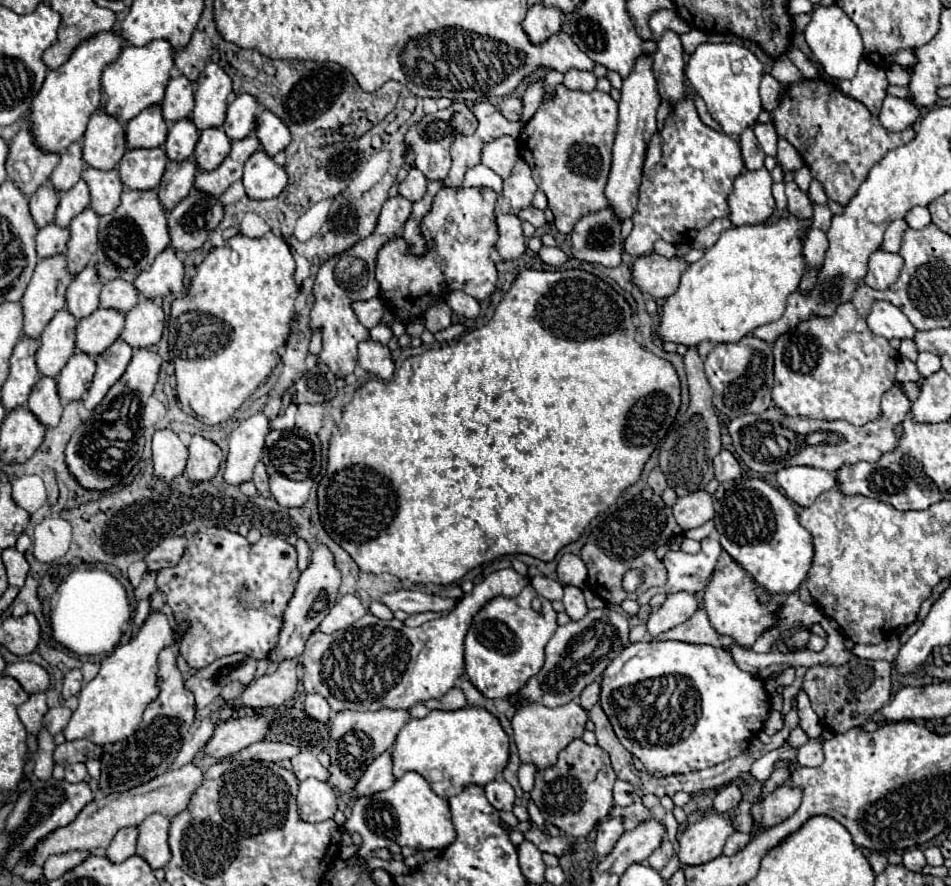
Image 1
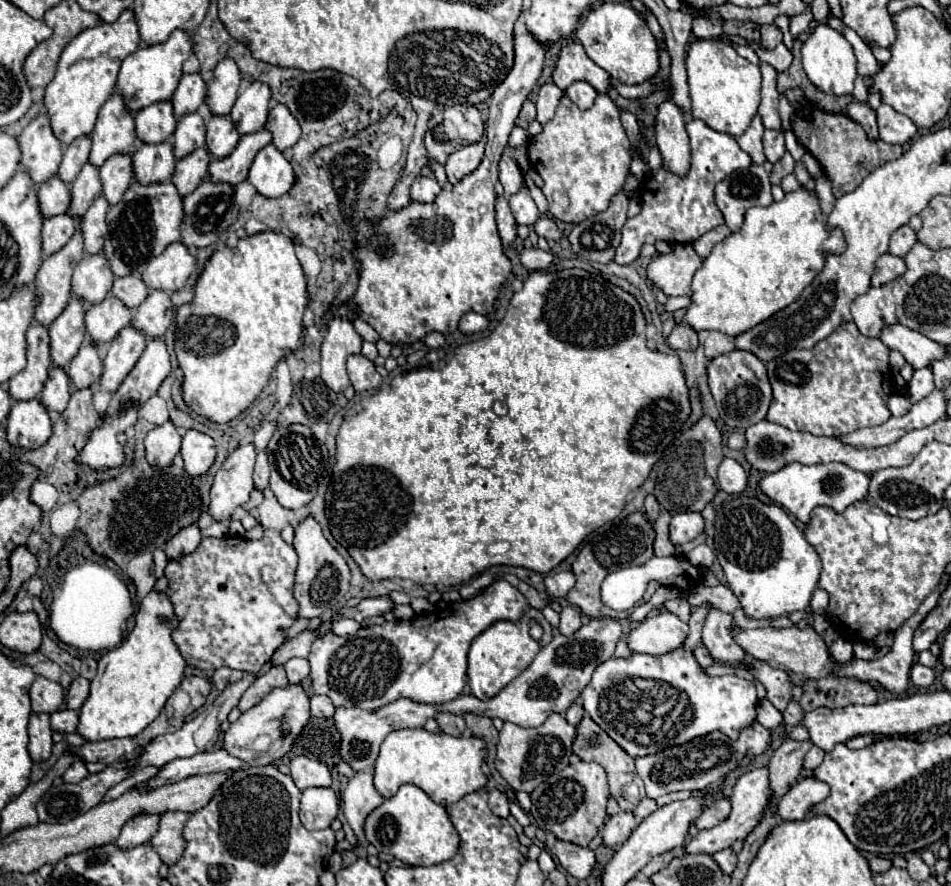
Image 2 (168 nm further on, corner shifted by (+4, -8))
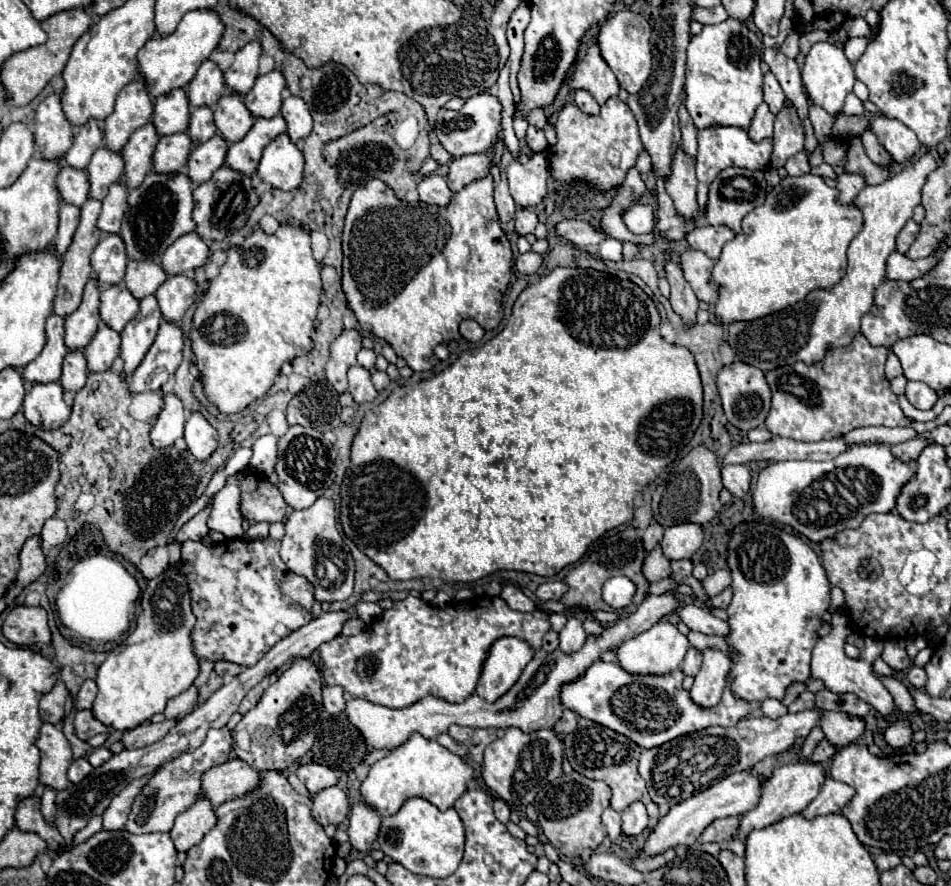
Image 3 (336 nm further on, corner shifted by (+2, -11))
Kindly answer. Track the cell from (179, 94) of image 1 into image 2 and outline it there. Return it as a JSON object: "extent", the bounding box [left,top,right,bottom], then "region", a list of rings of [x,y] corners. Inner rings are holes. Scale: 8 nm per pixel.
{"extent":[171,73,207,115],"region":[[[189,73],[183,75],[179,81],[179,87],[175,89],[171,101],[175,107],[175,115],[187,115],[187,113],[195,113],[197,107],[205,101],[205,91],[207,85],[201,77],[201,73]]]}

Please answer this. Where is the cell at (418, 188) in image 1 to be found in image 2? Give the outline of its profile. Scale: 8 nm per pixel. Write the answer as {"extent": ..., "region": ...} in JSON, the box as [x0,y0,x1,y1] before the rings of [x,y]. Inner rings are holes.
{"extent":[411,175,441,203],"region":[[[421,175],[411,185],[411,199],[419,203],[433,203],[439,193],[441,193],[441,185],[435,181],[435,177]]]}

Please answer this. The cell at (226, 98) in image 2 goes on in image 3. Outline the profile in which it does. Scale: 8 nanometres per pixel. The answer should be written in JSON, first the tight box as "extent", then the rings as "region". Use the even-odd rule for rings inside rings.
{"extent":[223,42,261,96],"region":[[[257,42],[245,44],[237,54],[229,70],[223,74],[225,84],[229,92],[245,96],[257,78],[257,68],[259,68],[259,56],[261,56],[261,46]]]}

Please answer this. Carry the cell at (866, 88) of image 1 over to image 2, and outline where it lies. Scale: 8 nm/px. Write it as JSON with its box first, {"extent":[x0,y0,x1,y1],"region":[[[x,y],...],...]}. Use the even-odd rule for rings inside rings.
{"extent":[847,101,879,141],"region":[[[853,101],[847,111],[849,111],[849,117],[863,127],[863,131],[867,133],[867,137],[869,137],[871,141],[877,141],[877,139],[879,139],[877,123],[875,123],[875,111],[873,111],[867,103]]]}

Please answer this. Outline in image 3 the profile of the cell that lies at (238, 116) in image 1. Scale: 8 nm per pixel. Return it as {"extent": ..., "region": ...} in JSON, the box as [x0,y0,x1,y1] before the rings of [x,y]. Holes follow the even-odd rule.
{"extent":[243,70,285,118],"region":[[[273,70],[255,80],[255,86],[245,94],[243,102],[255,118],[273,118],[281,108],[281,94],[285,90],[285,78]]]}

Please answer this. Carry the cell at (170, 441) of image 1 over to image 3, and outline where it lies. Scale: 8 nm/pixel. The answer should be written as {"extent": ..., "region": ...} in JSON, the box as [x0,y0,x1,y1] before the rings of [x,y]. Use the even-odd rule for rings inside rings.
{"extent":[151,394,185,448],"region":[[[167,394],[165,396],[165,408],[151,428],[151,444],[155,448],[173,446],[175,440],[183,438],[183,426],[185,426],[183,404],[177,396]]]}

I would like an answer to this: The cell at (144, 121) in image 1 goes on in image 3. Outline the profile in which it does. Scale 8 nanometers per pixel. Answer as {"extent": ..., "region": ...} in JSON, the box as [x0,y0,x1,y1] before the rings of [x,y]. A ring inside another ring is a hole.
{"extent":[153,90,189,136],"region":[[[173,90],[165,96],[155,98],[153,108],[153,124],[159,136],[169,136],[177,132],[185,132],[189,126],[189,102],[185,92]]]}

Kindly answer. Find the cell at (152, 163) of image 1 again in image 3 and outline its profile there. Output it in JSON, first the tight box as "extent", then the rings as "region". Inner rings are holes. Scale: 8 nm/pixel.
{"extent":[153,132,191,174],"region":[[[185,132],[159,138],[153,152],[153,172],[177,174],[185,170],[189,152],[191,152],[191,140]]]}

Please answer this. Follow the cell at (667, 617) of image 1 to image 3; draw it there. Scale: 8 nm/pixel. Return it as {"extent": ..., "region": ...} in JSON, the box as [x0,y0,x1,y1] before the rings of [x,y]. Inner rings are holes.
{"extent":[617,620,691,674],"region":[[[661,620],[647,632],[623,642],[617,648],[617,658],[619,658],[619,666],[631,674],[665,674],[665,672],[673,672],[681,666],[689,646],[691,644],[689,644],[687,636],[681,634],[675,624]]]}

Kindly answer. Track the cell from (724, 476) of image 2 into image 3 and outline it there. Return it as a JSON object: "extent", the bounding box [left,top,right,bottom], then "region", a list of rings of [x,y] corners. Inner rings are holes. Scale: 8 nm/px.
{"extent":[721,464,751,498],"region":[[[733,464],[733,466],[723,466],[721,470],[721,482],[723,486],[737,498],[743,498],[749,492],[751,484],[751,474],[747,466]]]}

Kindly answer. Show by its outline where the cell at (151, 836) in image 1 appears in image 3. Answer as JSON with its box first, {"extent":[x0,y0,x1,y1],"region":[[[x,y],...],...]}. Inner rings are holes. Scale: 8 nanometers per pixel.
{"extent":[171,798,217,852],"region":[[[203,798],[181,812],[171,828],[171,840],[177,852],[187,852],[189,848],[197,846],[203,836],[213,828],[215,820],[217,818],[213,816],[213,806],[209,804],[209,800]]]}

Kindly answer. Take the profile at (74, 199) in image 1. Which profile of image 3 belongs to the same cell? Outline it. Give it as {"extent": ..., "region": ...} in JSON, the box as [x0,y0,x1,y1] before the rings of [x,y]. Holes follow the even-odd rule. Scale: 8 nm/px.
{"extent":[87,148,121,200],"region":[[[99,148],[87,166],[89,198],[103,200],[109,186],[121,178],[121,168],[121,154],[109,152],[107,148]]]}

